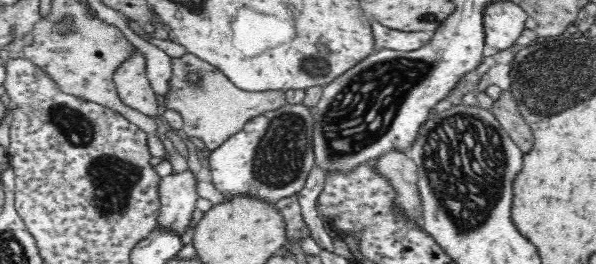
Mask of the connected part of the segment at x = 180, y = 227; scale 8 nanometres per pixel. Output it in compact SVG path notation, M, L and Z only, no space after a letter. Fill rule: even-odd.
M186 169L180 175L170 174L157 181L159 206L155 228L182 237L190 227L196 211L196 181Z

